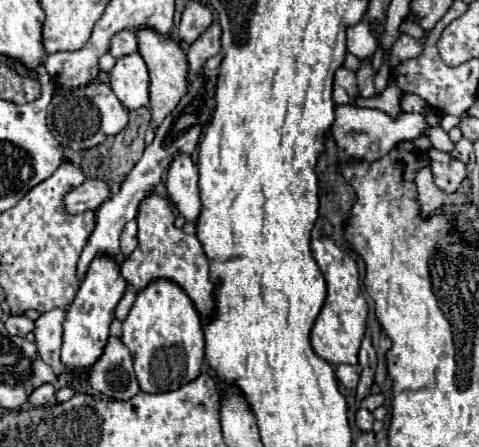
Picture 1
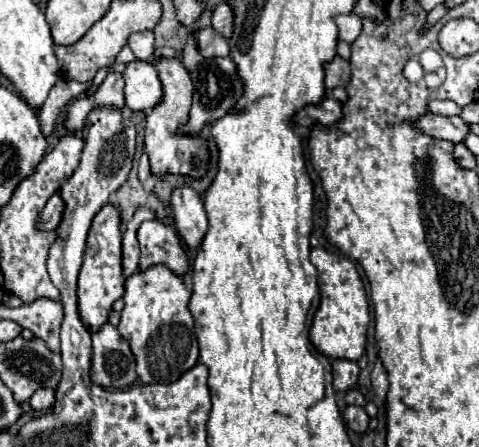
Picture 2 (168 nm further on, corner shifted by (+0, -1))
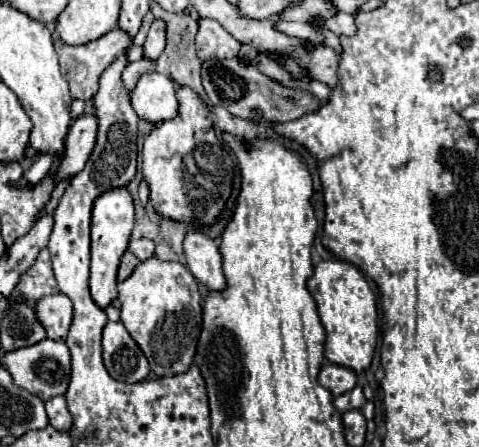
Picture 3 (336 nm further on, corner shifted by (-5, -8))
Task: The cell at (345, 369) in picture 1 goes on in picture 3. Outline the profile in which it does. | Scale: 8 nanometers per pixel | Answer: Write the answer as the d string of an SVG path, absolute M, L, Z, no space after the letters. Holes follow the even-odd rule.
M325 362L319 376L317 376L317 380L333 396L339 396L341 392L347 392L349 388L353 388L357 384L357 374L353 370L349 370L349 368Z

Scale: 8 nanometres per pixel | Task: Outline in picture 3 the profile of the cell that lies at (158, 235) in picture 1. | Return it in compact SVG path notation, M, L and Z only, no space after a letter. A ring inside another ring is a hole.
M139 238L139 240L131 240L129 242L129 252L133 252L139 260L147 260L149 256L153 256L155 252L155 244L147 238Z

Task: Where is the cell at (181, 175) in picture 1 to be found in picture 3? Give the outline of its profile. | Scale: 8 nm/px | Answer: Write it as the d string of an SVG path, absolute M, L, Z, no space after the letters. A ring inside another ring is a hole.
M191 232L183 242L185 258L191 274L211 292L221 292L227 288L227 280L221 270L221 252L215 240L205 234Z

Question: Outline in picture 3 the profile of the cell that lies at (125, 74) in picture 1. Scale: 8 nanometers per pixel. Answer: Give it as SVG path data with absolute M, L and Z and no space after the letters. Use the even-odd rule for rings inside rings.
M151 70L139 78L131 92L131 104L139 118L149 122L163 122L177 116L175 82L167 76Z

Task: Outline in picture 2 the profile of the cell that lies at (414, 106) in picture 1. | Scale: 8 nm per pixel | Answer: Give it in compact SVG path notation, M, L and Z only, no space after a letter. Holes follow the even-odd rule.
M430 101L428 111L438 115L460 115L460 107L454 101Z

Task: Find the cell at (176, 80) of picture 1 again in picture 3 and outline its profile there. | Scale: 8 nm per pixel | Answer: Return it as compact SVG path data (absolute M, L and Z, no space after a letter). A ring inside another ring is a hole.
M179 88L179 116L155 124L155 130L145 138L141 172L149 186L149 200L155 212L173 222L195 226L211 226L233 192L235 164L227 158L213 132L213 122L205 102L191 90Z

